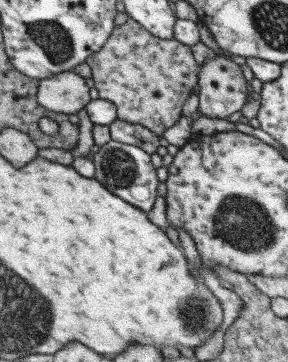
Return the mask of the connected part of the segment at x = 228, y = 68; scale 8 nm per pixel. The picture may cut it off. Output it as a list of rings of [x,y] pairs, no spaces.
[[[216,55],[197,66],[197,111],[209,118],[225,119],[243,108],[249,83],[245,82],[239,65]]]

